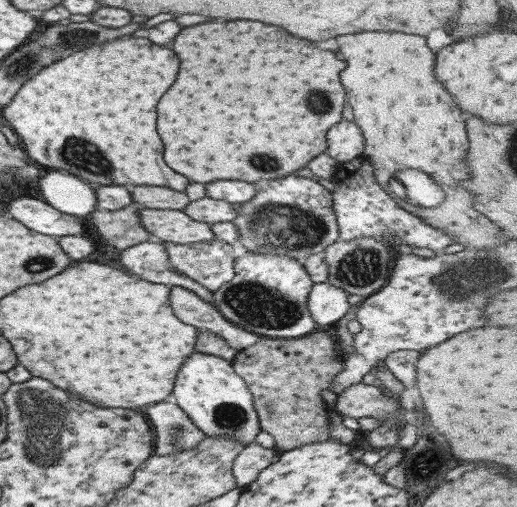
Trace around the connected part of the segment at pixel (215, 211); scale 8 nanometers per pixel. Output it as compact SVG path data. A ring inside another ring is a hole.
M204 196L202 199L189 201L181 211L194 221L212 225L225 221L231 222L236 217L237 205Z

